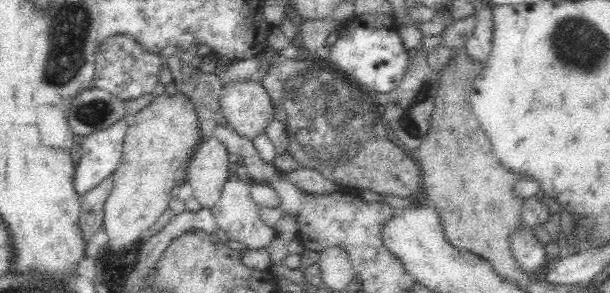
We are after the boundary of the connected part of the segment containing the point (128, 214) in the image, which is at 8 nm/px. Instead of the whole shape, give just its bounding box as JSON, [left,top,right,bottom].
[102,92,202,256]

